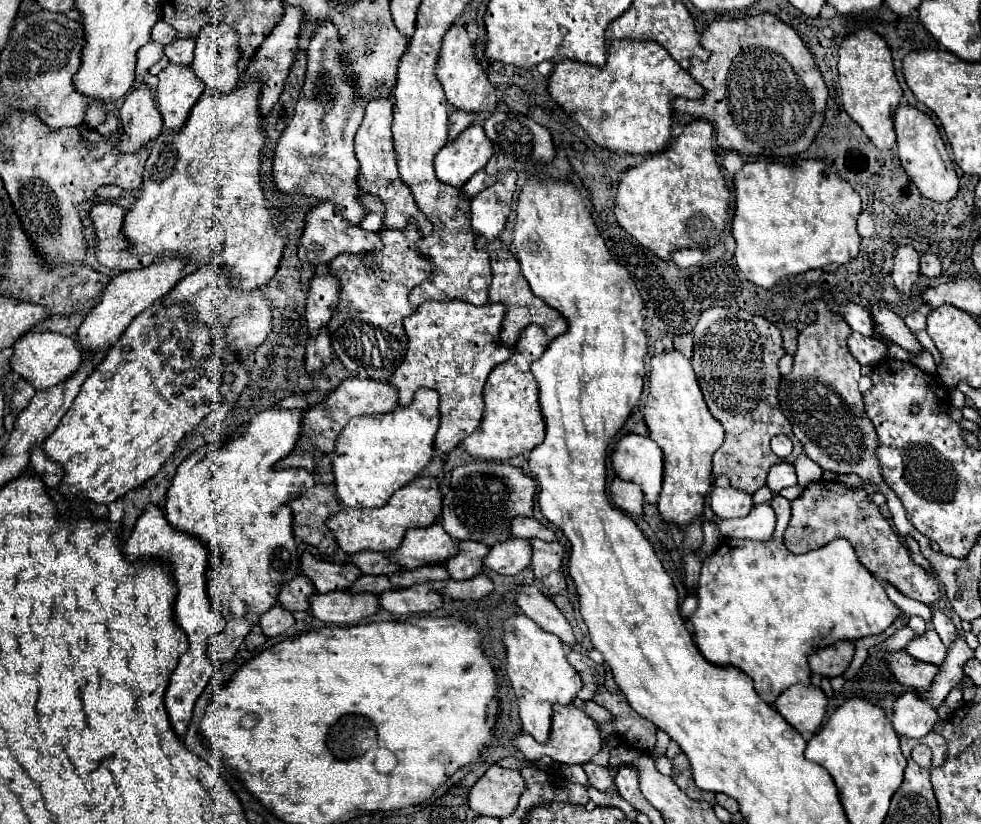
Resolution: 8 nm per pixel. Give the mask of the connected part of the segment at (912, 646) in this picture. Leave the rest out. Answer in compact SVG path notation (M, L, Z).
M927 630L925 634L913 638L907 648L905 648L913 658L921 660L921 662L929 662L929 664L943 664L945 656L947 656L947 648L943 646L941 638L937 636L935 630Z

